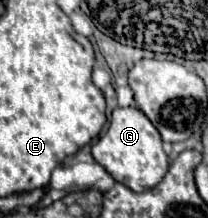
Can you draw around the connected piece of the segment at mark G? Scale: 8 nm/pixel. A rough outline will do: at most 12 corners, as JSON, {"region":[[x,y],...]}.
{"region":[[117,107],[91,153],[133,191],[169,169],[155,125]]}

